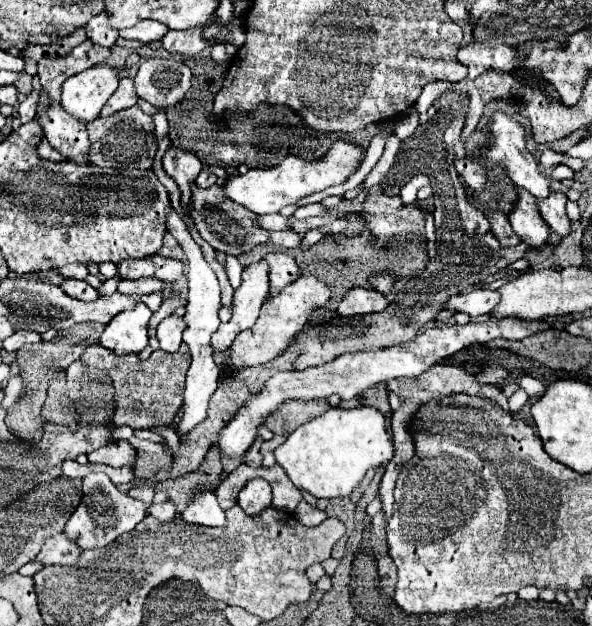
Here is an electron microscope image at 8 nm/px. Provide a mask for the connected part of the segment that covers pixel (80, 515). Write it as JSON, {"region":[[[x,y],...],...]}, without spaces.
{"region":[[[91,472],[91,476],[83,478],[83,500],[71,514],[71,518],[65,524],[65,532],[69,538],[73,538],[83,550],[91,548],[103,548],[109,542],[113,542],[117,536],[131,532],[145,514],[151,514],[161,522],[172,520],[176,517],[175,504],[171,500],[161,504],[145,504],[141,500],[131,498],[129,494],[121,492],[105,472]]]}

